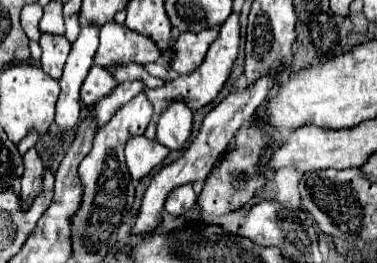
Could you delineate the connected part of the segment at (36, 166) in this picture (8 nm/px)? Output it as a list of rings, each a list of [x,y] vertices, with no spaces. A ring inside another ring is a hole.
[[[29,149],[23,155],[23,177],[21,177],[21,197],[23,201],[33,201],[33,197],[37,197],[41,193],[41,179],[43,179],[43,171],[45,171],[45,163],[41,161],[37,149]]]

